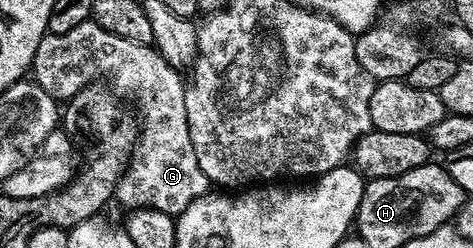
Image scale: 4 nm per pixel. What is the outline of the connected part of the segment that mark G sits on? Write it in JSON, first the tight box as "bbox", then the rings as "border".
{"bbox":[32,20,212,216],"border":[[[92,20],[76,24],[69,32],[59,34],[46,33],[40,40],[40,48],[36,48],[32,67],[33,81],[37,82],[44,92],[48,92],[56,100],[68,100],[76,92],[91,85],[100,74],[111,74],[122,86],[130,86],[142,109],[138,145],[128,159],[126,171],[118,180],[116,187],[117,201],[122,201],[126,208],[147,206],[160,212],[177,216],[182,210],[202,194],[211,189],[212,183],[204,176],[204,168],[200,168],[200,160],[196,160],[196,148],[192,148],[192,136],[188,132],[188,108],[184,108],[184,96],[187,83],[182,82],[183,75],[164,60],[153,45],[136,44],[132,40],[124,40],[120,36],[112,36],[100,24]]]}

